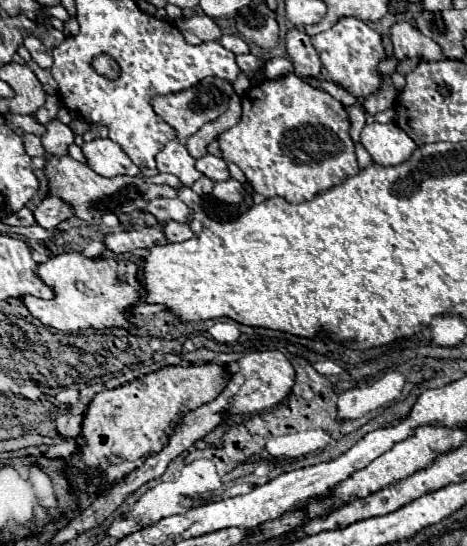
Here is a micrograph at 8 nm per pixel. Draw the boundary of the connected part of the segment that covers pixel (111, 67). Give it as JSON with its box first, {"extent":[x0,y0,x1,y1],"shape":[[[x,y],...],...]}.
{"extent":[99,54,119,80],"shape":[[[103,54],[103,72],[99,72],[99,74],[103,74],[103,76],[109,78],[109,80],[115,80],[115,78],[119,76],[119,66],[117,66],[117,62],[115,62],[111,56]]]}

